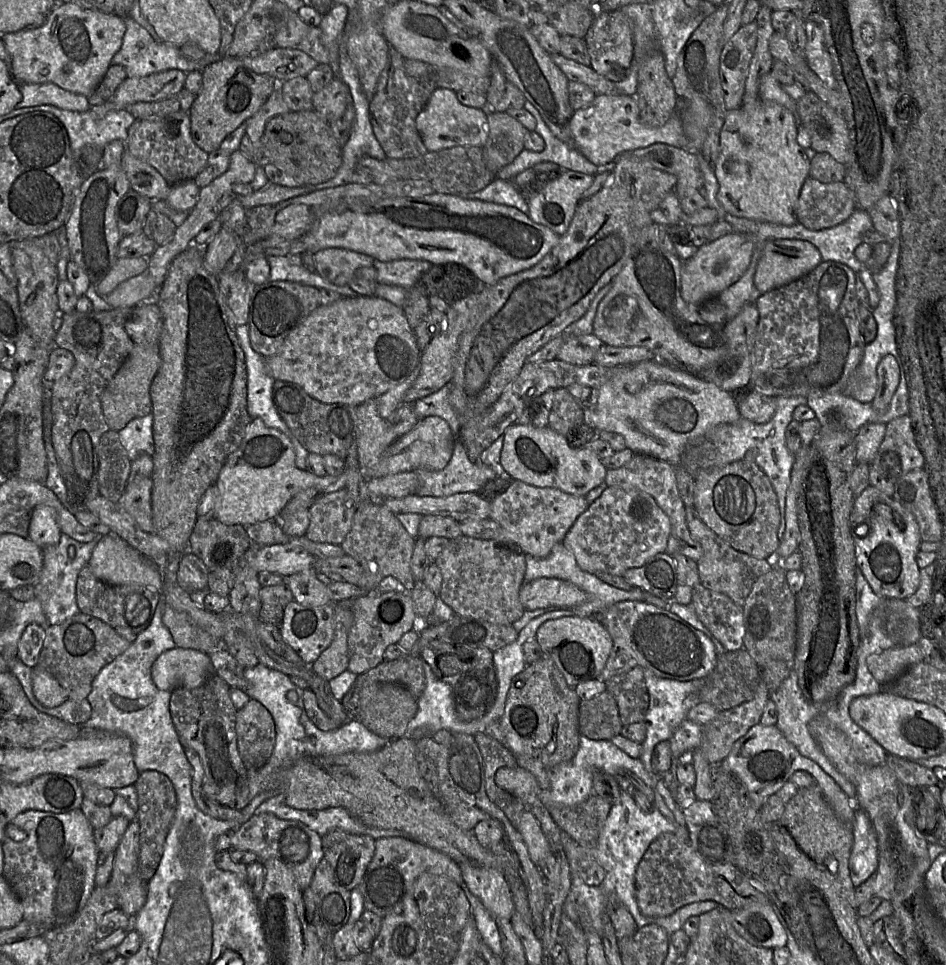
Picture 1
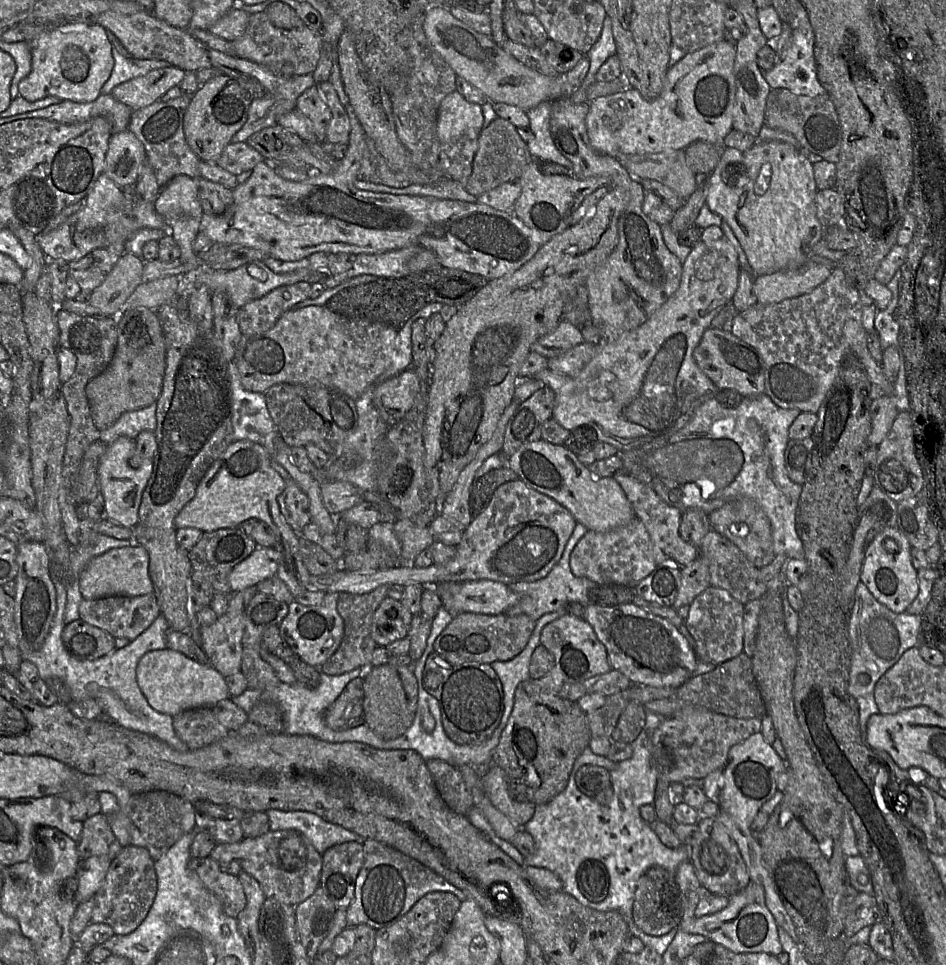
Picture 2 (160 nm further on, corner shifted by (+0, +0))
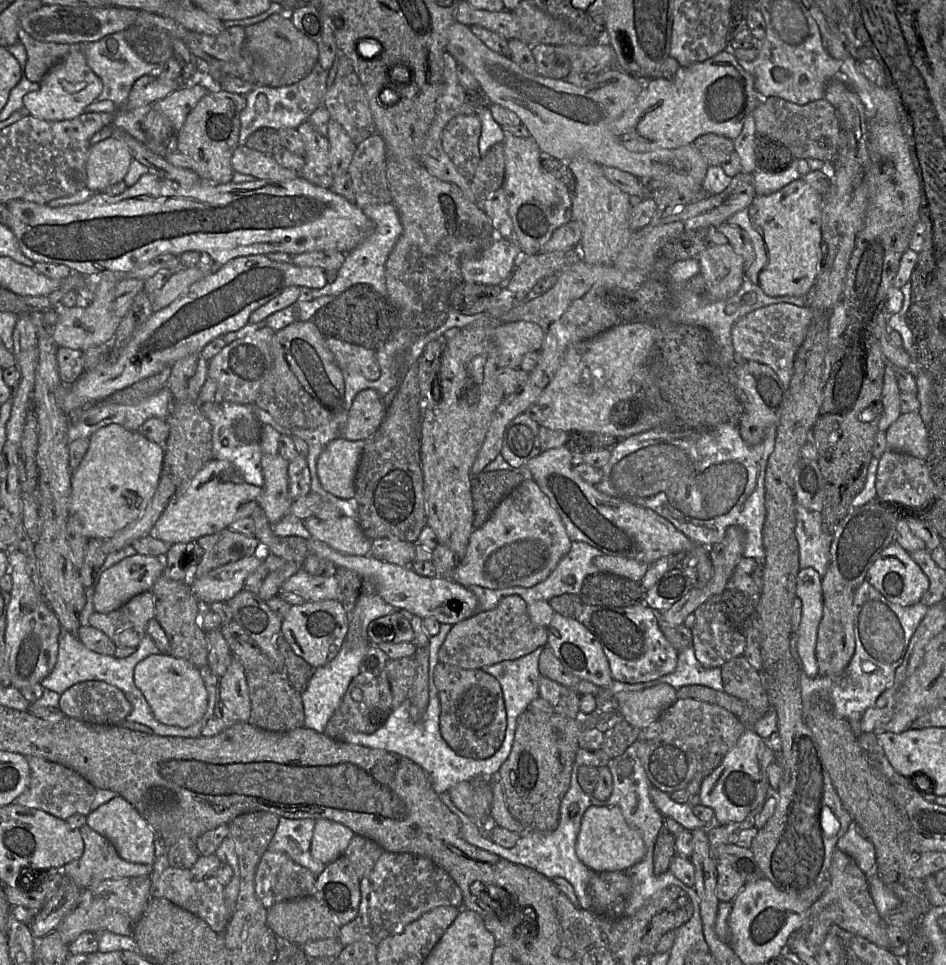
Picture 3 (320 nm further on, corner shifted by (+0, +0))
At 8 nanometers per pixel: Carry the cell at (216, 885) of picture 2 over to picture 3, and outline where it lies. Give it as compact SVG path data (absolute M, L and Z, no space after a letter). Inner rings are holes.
M168 867L156 882L151 882L150 896L166 898L177 906L201 918L216 933L222 934L230 919L224 899L225 885L211 875L202 880L196 880L190 869Z

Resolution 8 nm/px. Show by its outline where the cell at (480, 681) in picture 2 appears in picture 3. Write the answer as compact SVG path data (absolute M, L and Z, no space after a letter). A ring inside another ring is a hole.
M439 662L434 684L440 701L440 732L459 755L471 759L492 757L501 747L507 728L507 712L500 682L482 669L463 669Z

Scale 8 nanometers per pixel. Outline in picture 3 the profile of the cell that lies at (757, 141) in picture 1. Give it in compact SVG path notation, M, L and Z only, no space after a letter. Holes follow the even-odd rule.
M803 177L777 192L756 195L746 208L727 220L749 235L755 257L746 267L745 277L760 286L769 296L806 296L814 288L823 259L821 213L824 196L806 183Z

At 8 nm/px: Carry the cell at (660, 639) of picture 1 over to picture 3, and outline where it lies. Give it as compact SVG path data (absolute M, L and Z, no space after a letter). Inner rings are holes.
M582 603L576 619L599 639L614 680L631 684L648 682L676 669L679 652L665 637L658 613L645 603L628 607Z

